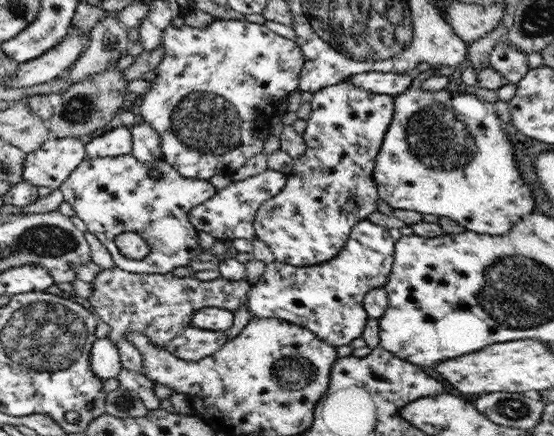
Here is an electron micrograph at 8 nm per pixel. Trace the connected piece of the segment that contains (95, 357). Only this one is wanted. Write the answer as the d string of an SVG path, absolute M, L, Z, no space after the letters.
M106 337L96 339L92 344L89 359L91 373L101 381L116 377L120 372L120 357L115 344Z

